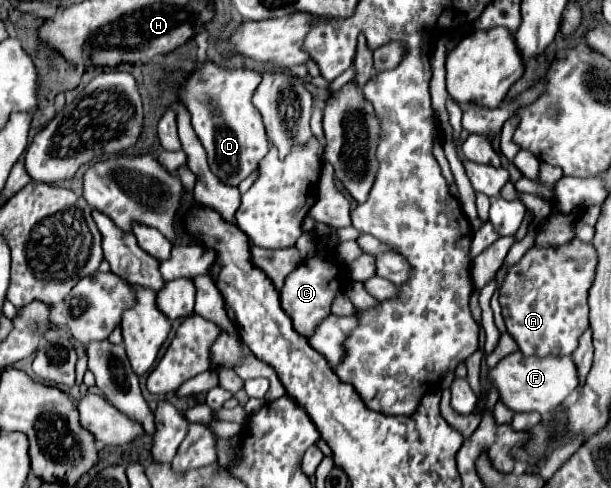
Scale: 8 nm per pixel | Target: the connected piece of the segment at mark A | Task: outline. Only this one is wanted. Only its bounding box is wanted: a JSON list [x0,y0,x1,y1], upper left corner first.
[501,238,595,356]

